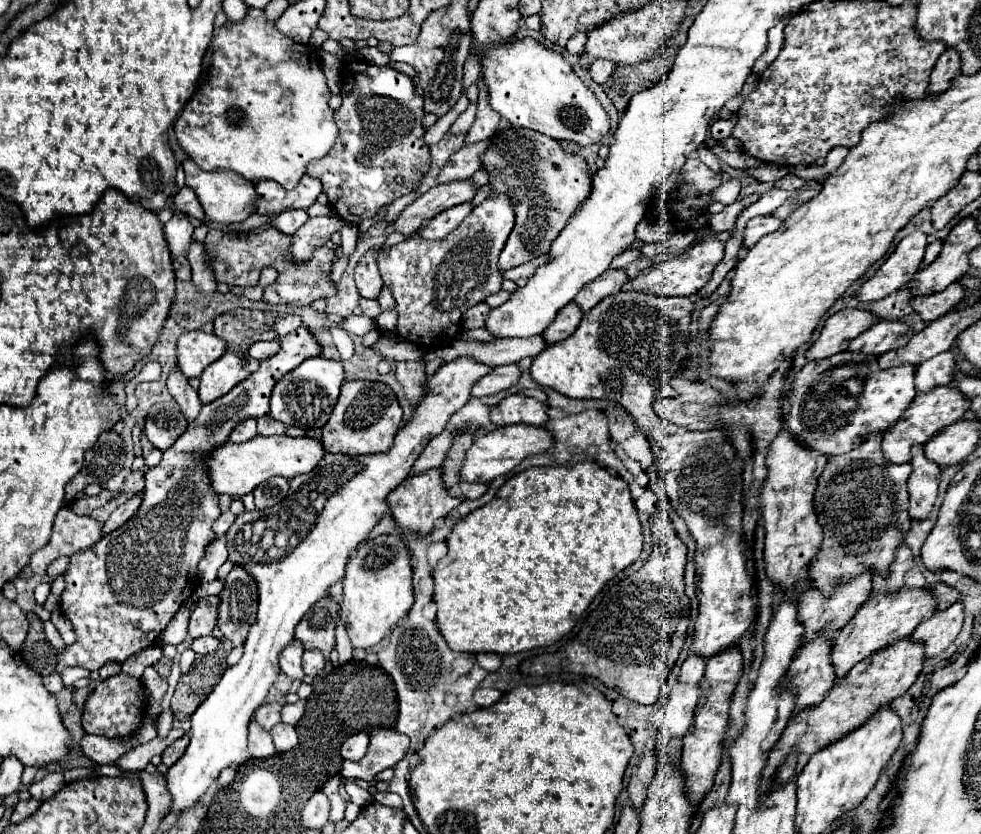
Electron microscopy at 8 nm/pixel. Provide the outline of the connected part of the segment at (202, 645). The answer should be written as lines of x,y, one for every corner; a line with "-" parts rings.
204,636
204,638
196,638
190,646
196,654
210,654
218,648
218,640
214,636

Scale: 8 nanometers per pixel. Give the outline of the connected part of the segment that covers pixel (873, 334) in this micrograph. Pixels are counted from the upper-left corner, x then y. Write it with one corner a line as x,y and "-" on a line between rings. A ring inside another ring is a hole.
880,320
858,338
854,338
848,346
850,352
864,352
870,356
882,356
894,348
908,344
912,338
912,328
902,322

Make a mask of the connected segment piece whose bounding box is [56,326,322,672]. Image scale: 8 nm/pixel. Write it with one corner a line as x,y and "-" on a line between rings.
306,326
296,328
288,336
282,336
282,340
278,342
280,342
280,352
276,356
262,360
258,372
254,372
254,376
238,384
238,388
232,388
226,396
214,400
212,404
204,404
198,418
192,424
188,424
186,432
164,452
160,464
146,472
144,498
136,514
118,530
110,532
98,544
94,544
94,548
70,556
70,564
64,572
66,588
60,600
60,608
74,626
76,642
68,646
66,652
58,654
56,672
62,672
66,666
82,666
86,670
90,668
98,670
110,660
114,662
128,660
142,648
148,648
150,644
158,642
160,632
168,626
168,622
174,618
178,608
190,598
190,594
198,586
198,562
202,560
206,546
214,540
212,524
220,516
218,494
210,488
210,480
206,476
206,466
204,466
206,454
214,446
224,444
230,432
242,420
268,416
270,392
274,384
284,374
288,374
298,364
302,364
306,358
322,354
322,346

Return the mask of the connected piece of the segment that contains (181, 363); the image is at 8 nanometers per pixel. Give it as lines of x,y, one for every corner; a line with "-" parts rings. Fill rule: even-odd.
202,330
186,332
178,340
178,368
186,378
200,376
202,370
216,362
226,352
226,342
216,334
206,334

